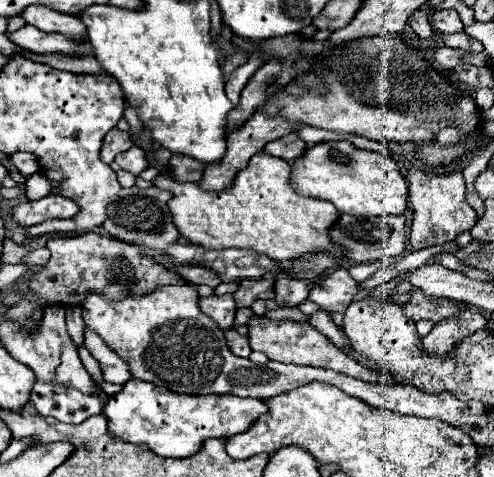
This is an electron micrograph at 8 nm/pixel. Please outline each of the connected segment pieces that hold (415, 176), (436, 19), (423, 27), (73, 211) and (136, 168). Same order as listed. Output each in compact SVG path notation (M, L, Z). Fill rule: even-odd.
M419 168L409 170L407 174L409 182L409 204L413 210L413 222L411 222L411 246L415 250L429 248L429 246L441 246L449 240L455 240L457 234L467 232L475 224L475 210L467 204L467 188L463 172L457 168L447 174L433 174Z
M437 10L433 14L433 26L439 32L449 32L449 34L463 30L463 24L461 24L459 14L455 10Z
M423 10L413 12L413 14L409 16L407 24L413 28L413 32L415 32L419 38L429 38L429 36L433 34L433 28L431 28L431 24L429 24L429 18L427 18L427 14L425 14Z
M49 194L49 196L41 198L41 200L23 202L23 204L15 206L11 216L21 226L35 226L35 224L41 224L45 220L53 220L53 218L55 220L57 218L67 220L71 216L77 216L77 210L79 210L79 206L73 200Z
M131 146L127 152L121 152L121 154L115 158L115 162L117 162L123 170L127 170L127 172L131 172L131 174L135 174L135 176L139 176L139 174L149 166L145 152L143 152L141 148L137 148L137 146Z

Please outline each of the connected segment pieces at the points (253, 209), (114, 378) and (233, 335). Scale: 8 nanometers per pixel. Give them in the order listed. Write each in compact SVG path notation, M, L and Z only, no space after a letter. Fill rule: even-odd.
M267 152L251 156L245 170L237 172L233 184L225 190L201 190L197 182L177 182L167 168L161 168L153 186L173 192L169 210L177 230L203 248L225 250L243 248L269 256L275 262L291 262L309 252L331 252L335 258L343 258L339 248L333 248L327 230L337 220L337 208L331 202L299 196L291 186L291 164L281 158L273 158Z
M85 328L85 346L97 358L97 362L103 370L103 378L107 382L127 384L131 380L129 362L125 358L117 356L101 338L97 338L97 334L91 328Z
M229 328L229 332L225 332L225 338L227 338L227 344L229 344L229 350L231 350L235 356L247 358L247 356L251 354L249 340L247 340L245 336L241 336L235 328Z

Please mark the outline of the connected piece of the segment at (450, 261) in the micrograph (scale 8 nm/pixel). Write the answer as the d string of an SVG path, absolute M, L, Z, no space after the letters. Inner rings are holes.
M441 252L441 254L437 254L437 256L435 256L435 260L437 260L439 264L443 264L445 268L451 268L451 270L457 270L457 272L461 272L461 274L469 276L469 268L467 268L467 266L463 266L455 254Z

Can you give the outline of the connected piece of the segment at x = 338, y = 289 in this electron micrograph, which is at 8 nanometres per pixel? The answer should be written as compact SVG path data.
M339 268L313 284L309 300L327 312L343 314L359 290L361 284L355 282L345 268Z

